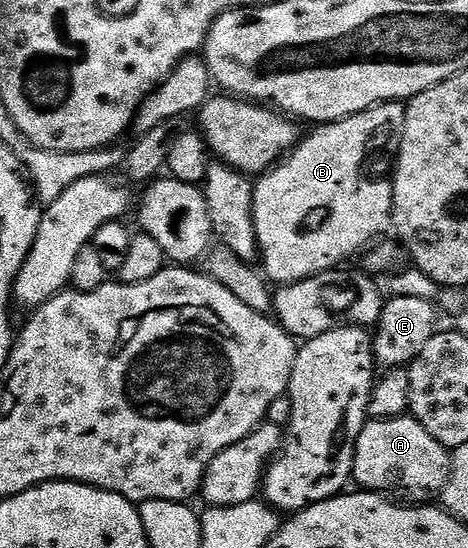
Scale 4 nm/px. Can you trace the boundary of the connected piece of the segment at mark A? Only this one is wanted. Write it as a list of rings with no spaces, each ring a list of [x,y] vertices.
[[[411,415],[386,419],[385,421],[369,420],[364,430],[356,440],[354,451],[354,467],[352,477],[359,488],[364,491],[379,491],[381,494],[391,494],[391,489],[401,489],[404,493],[436,493],[439,494],[448,481],[448,474],[452,472],[452,458],[449,450],[444,448],[422,423],[418,423]]]

